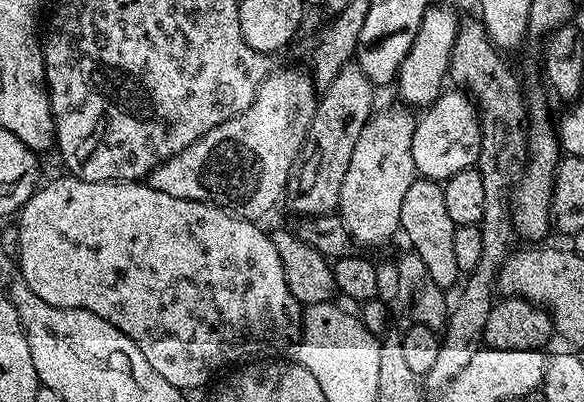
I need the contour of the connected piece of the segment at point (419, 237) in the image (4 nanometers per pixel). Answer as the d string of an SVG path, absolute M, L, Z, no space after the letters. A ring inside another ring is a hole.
M415 176L412 187L408 187L404 203L400 206L400 229L403 234L406 232L406 237L410 240L409 248L418 253L420 259L424 259L436 287L447 291L453 290L453 285L457 286L460 281L460 271L456 267L456 254L452 247L455 228L444 203L442 185L424 176Z

